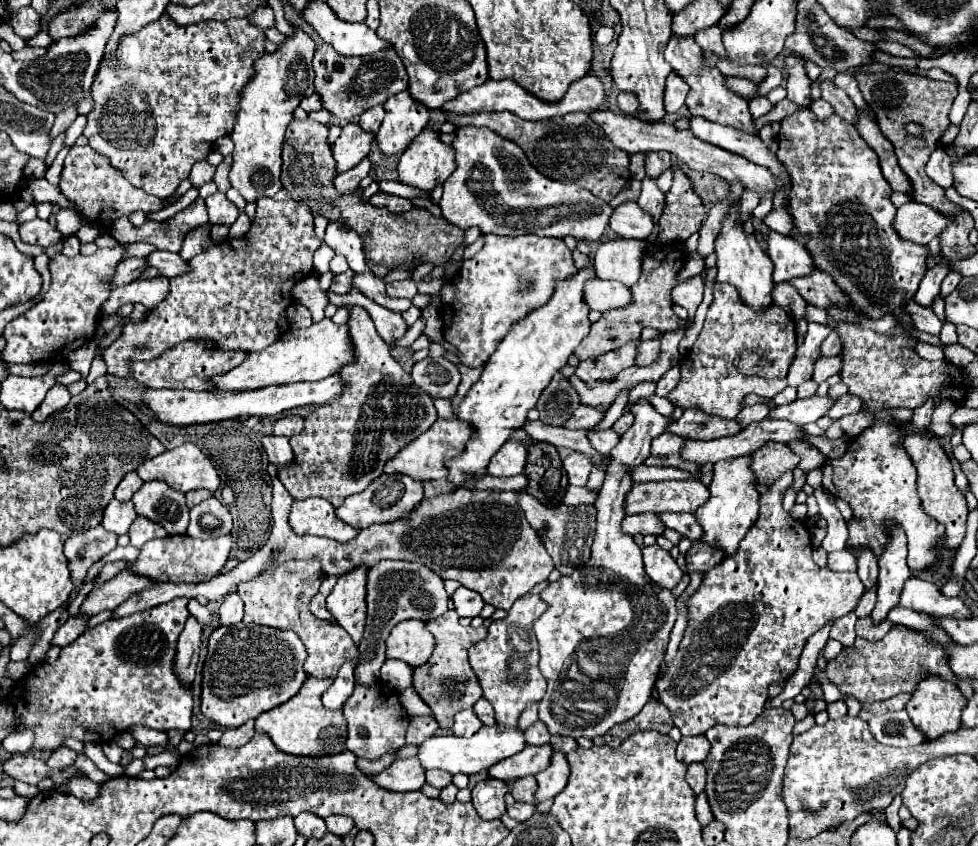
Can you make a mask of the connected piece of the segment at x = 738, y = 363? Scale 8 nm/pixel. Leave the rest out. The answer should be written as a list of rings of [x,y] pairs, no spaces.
[[[715,283],[713,303],[707,319],[693,345],[683,357],[681,381],[669,393],[677,407],[699,407],[709,415],[735,419],[741,399],[747,393],[773,399],[787,387],[787,371],[795,359],[795,321],[779,305],[753,309],[739,297],[737,289],[727,283]]]

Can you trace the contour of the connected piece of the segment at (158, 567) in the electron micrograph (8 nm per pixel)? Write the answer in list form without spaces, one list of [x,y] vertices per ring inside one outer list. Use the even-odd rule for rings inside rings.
[[[231,533],[221,535],[217,539],[207,539],[207,541],[191,539],[187,535],[169,535],[165,539],[155,539],[151,543],[145,543],[137,563],[131,565],[131,569],[137,571],[139,575],[147,575],[147,577],[155,579],[157,583],[165,583],[165,581],[199,583],[199,581],[207,581],[219,573],[219,569],[223,567],[223,563],[229,557],[231,545],[233,545]]]

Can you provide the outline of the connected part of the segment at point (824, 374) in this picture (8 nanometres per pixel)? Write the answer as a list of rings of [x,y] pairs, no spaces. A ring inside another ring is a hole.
[[[819,357],[815,361],[815,371],[813,371],[813,381],[823,383],[827,377],[839,373],[841,369],[841,359],[839,357]]]

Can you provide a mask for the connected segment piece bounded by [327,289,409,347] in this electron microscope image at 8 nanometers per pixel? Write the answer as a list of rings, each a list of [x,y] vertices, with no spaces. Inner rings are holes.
[[[351,289],[351,291],[345,293],[345,295],[337,295],[337,293],[327,291],[327,295],[329,295],[329,301],[331,301],[333,305],[337,305],[337,307],[343,307],[343,305],[349,305],[349,303],[365,307],[365,309],[369,311],[373,323],[377,325],[379,337],[381,337],[389,347],[393,347],[393,343],[395,343],[397,339],[401,339],[401,337],[407,333],[407,329],[409,329],[401,313],[395,313],[395,311],[391,311],[391,309],[387,309],[387,307],[381,307],[379,303],[375,303],[375,301],[369,299],[369,297],[365,297],[365,295],[363,295],[361,291],[357,291],[357,289]]]

